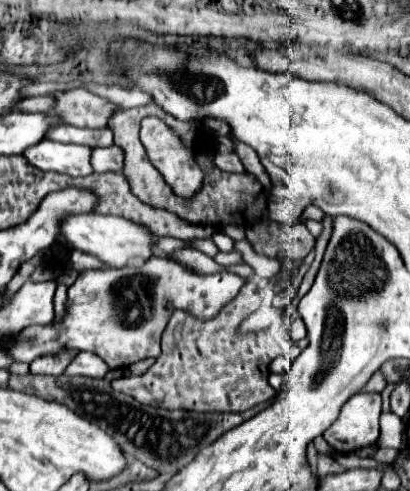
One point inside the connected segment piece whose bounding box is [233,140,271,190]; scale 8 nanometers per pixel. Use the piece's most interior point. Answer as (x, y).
(248, 157)

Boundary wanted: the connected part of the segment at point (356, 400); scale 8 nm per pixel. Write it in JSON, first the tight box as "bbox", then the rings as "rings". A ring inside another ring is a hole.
{"bbox":[323,392,381,452],"rings":[[[359,392],[347,400],[339,418],[323,432],[323,438],[337,452],[355,452],[379,438],[381,394]]]}

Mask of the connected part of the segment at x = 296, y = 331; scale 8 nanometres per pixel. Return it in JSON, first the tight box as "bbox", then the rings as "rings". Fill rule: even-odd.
{"bbox":[289,318,307,342],"rings":[[[301,318],[291,320],[291,322],[289,322],[289,334],[291,334],[291,338],[293,338],[295,342],[297,342],[297,340],[301,340],[301,338],[305,338],[305,336],[307,336],[305,322],[303,322]]]}

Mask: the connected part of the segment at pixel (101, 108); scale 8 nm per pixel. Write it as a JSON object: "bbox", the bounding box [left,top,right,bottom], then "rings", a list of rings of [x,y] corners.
{"bbox":[53,88,121,128],"rings":[[[71,88],[65,92],[53,92],[53,112],[67,122],[83,128],[105,128],[109,118],[121,110],[113,102],[89,92],[87,88]]]}

